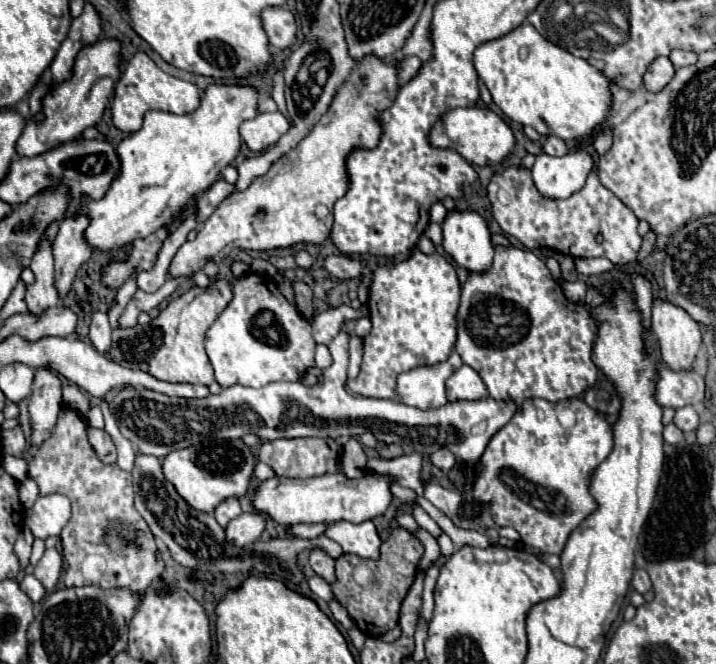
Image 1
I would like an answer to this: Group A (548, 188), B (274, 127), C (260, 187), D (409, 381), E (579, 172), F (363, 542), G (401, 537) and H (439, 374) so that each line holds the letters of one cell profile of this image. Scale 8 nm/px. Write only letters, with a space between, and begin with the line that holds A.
A E
B
C
D H
F
G

